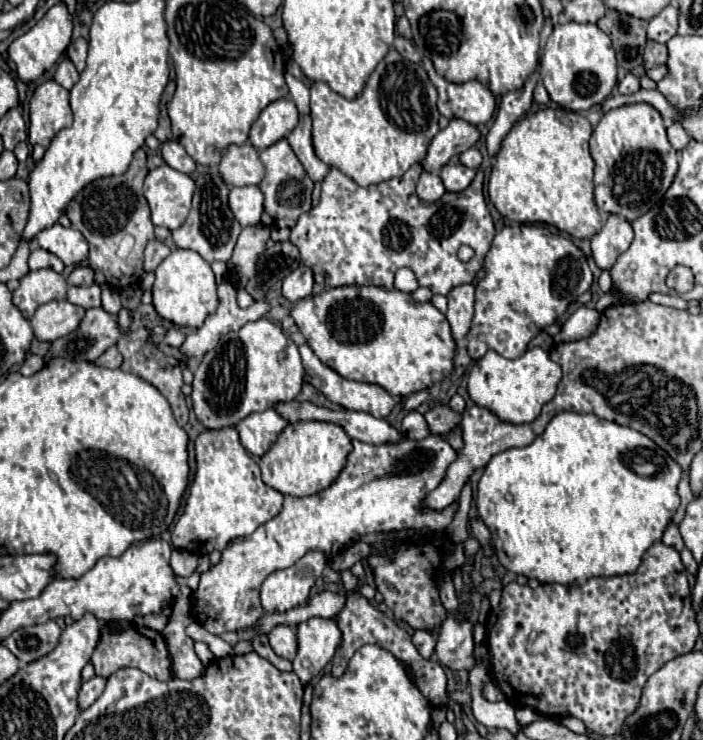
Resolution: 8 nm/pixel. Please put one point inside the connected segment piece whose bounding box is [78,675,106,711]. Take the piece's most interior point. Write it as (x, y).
(91, 690)

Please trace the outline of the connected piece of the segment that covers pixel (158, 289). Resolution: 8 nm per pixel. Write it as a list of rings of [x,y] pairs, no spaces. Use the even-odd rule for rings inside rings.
[[[174,249],[154,271],[154,307],[160,317],[182,325],[182,327],[200,327],[204,319],[216,311],[218,307],[218,293],[216,293],[216,277],[210,265],[192,249]]]

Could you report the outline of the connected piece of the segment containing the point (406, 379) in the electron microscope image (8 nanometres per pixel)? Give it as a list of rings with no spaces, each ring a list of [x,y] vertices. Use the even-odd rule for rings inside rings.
[[[356,285],[324,289],[318,295],[296,301],[292,305],[290,317],[298,325],[300,333],[306,337],[310,349],[320,357],[324,365],[330,365],[330,369],[346,379],[378,383],[390,395],[408,397],[420,389],[432,387],[432,383],[442,381],[452,371],[454,339],[446,317],[432,303],[418,303],[412,299],[412,295],[398,289],[386,291],[378,287]]]

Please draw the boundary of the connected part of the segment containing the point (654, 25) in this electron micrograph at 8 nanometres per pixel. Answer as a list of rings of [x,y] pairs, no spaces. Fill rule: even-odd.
[[[670,3],[648,21],[648,39],[656,43],[668,43],[676,35],[676,29],[678,29],[678,7],[676,3]]]

